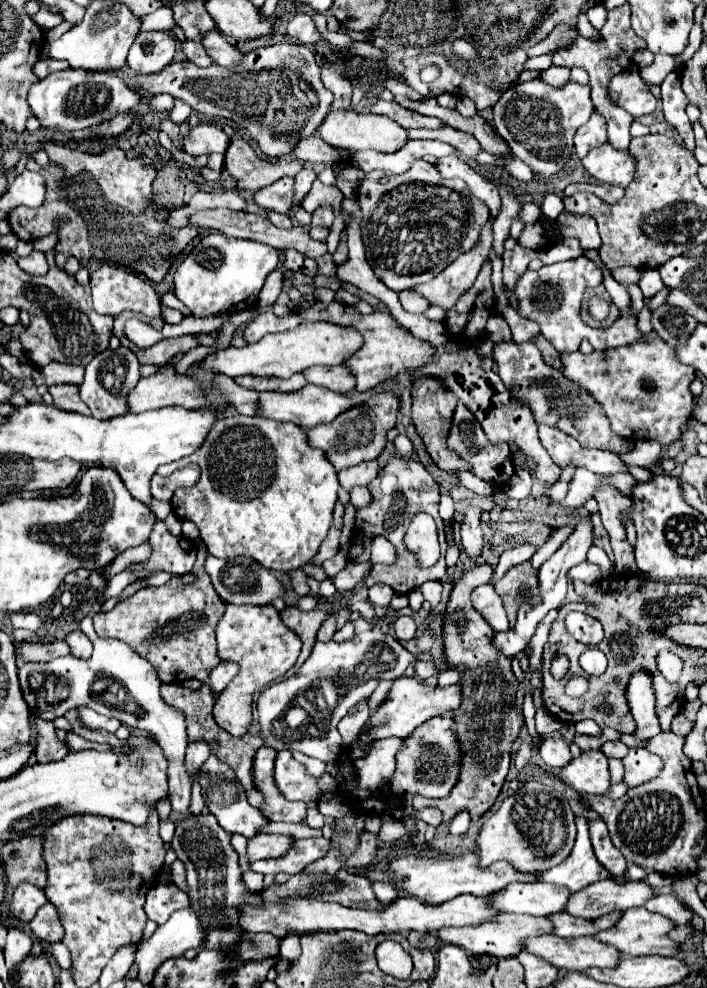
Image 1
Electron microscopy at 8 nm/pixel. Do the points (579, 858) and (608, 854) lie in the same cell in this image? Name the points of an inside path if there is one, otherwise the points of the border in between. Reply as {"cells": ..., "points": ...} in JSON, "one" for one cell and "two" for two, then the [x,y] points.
{"cells":"two","points":[[589,821],[589,836],[591,839],[591,844],[594,853],[596,854],[598,861],[610,872],[611,878]]}

